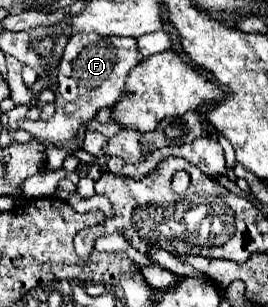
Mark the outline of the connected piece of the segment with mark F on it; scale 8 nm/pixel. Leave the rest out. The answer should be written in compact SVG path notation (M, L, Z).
M79 32L71 36L57 72L59 90L55 92L55 114L49 120L21 120L19 128L31 132L37 140L65 142L73 138L79 126L93 118L93 112L101 110L103 106L117 104L123 98L125 80L141 60L143 56L139 52L137 38L97 36L95 32Z

